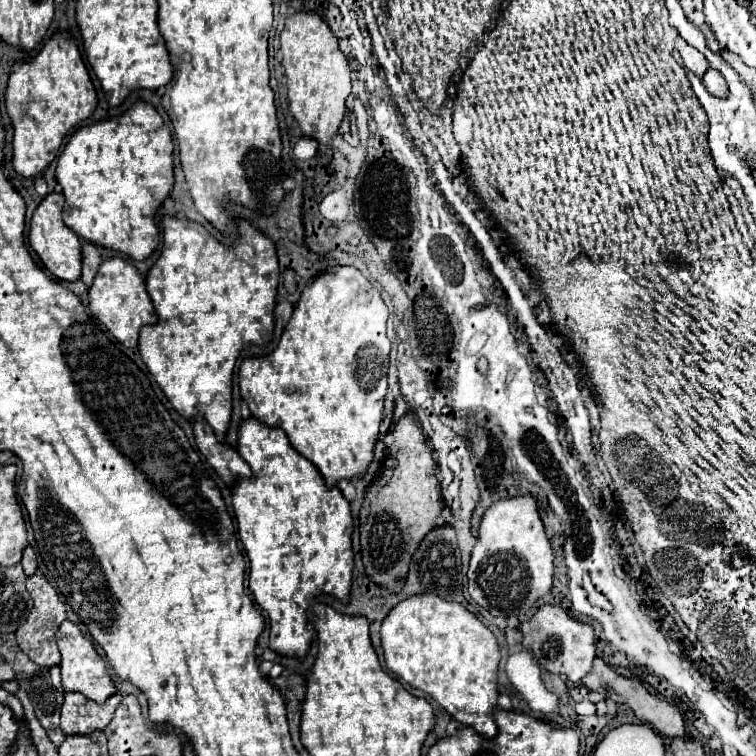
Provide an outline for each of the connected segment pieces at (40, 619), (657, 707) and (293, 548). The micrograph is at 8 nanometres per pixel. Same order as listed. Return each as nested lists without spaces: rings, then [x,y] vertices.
[[[38,570],[34,576],[28,578],[26,588],[34,600],[34,608],[28,616],[28,620],[16,630],[16,640],[18,646],[22,648],[24,654],[28,654],[28,658],[42,666],[42,668],[52,668],[52,666],[60,666],[60,652],[56,646],[56,632],[58,632],[58,624],[66,620],[66,608],[60,602],[56,590],[52,588],[52,584],[46,580],[46,576]]]
[[[596,658],[594,660],[594,666],[590,670],[590,674],[586,674],[586,678],[582,678],[584,686],[594,690],[594,692],[602,692],[606,698],[614,700],[616,704],[628,704],[634,714],[644,722],[644,724],[650,724],[652,728],[656,728],[660,734],[666,734],[670,738],[680,738],[680,736],[686,736],[686,730],[684,730],[684,720],[682,720],[682,712],[674,706],[674,704],[668,704],[666,700],[660,700],[656,696],[652,696],[640,680],[632,680],[632,678],[624,678],[620,674],[616,674],[602,658]]]
[[[250,418],[242,422],[238,434],[238,452],[252,470],[252,478],[242,478],[232,490],[238,534],[244,544],[244,552],[250,558],[248,588],[252,590],[258,606],[264,608],[270,616],[270,650],[282,656],[304,658],[312,642],[306,616],[310,600],[320,594],[330,594],[344,604],[350,602],[354,568],[354,552],[350,540],[354,522],[350,514],[350,504],[338,488],[326,488],[318,468],[294,450],[284,430],[268,428],[256,418]]]

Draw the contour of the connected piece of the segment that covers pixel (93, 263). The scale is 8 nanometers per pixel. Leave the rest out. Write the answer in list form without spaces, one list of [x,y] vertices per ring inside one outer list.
[[[84,242],[84,244],[82,244],[82,282],[84,282],[88,288],[92,286],[94,274],[98,272],[98,266],[100,266],[100,264],[102,264],[102,258],[100,258],[100,252],[96,250],[96,246]]]

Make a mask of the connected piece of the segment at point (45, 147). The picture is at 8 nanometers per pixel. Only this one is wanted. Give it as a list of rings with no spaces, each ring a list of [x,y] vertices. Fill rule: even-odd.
[[[54,34],[32,60],[14,64],[6,88],[6,110],[14,124],[14,170],[30,180],[44,174],[58,156],[66,134],[82,120],[88,120],[96,104],[92,80],[76,42],[68,34]]]

